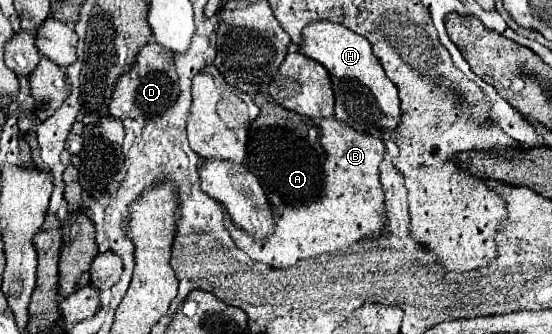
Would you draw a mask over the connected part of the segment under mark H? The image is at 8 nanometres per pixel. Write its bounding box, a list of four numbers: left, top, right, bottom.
[301,21,401,133]

